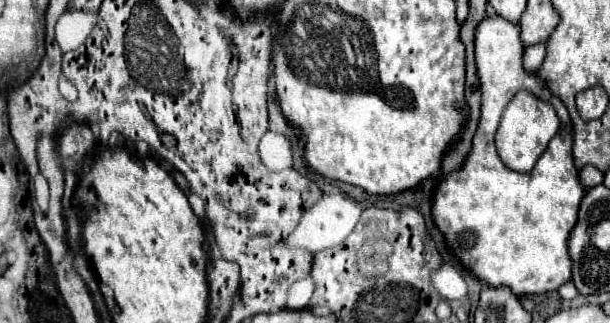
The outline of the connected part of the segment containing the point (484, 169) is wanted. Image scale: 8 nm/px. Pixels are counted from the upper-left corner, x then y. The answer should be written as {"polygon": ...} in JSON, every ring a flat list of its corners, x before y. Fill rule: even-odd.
{"polygon":[[485,17,475,31,475,63,477,77,481,89,481,119,473,137,471,153,465,157,463,165,451,171,433,193,431,219,443,231,445,245,459,257,461,265,471,271,473,277,487,283,489,287,509,287,515,295,541,295,547,291,559,289,565,281,571,279,571,261,567,255,567,237,577,221,577,211,581,197,585,195,583,185,579,183,579,171,573,165,573,135,571,135,571,119,559,97,553,97,537,79,537,75,529,75,523,71,523,45,519,39,519,25,509,23,503,17],[529,91,535,97,547,97,549,105,555,111,561,111,561,129,549,141,545,153,537,159,535,167,527,173,519,173,509,169,495,149,495,131,499,119,509,105,509,101,519,93]]}

